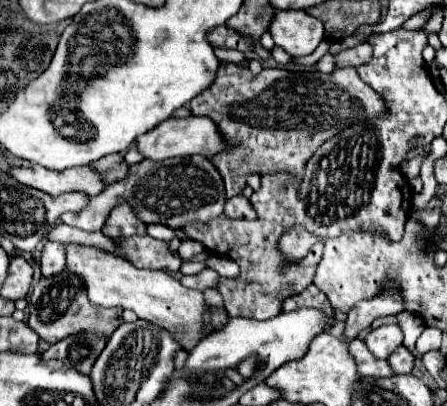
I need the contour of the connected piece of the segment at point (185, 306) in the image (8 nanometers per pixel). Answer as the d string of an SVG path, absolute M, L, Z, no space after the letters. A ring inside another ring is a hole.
M64 244L64 246L68 250L66 266L70 272L78 274L84 280L92 304L106 308L120 306L134 310L138 318L150 320L152 324L168 330L174 336L174 340L182 344L182 350L186 352L190 352L208 334L222 330L230 320L226 310L208 306L200 290L184 288L180 280L176 276L170 276L168 272L140 270L132 266L128 260L122 260L120 256L98 250L94 246L82 246L82 244ZM208 310L210 310L210 320L206 322L204 312Z

